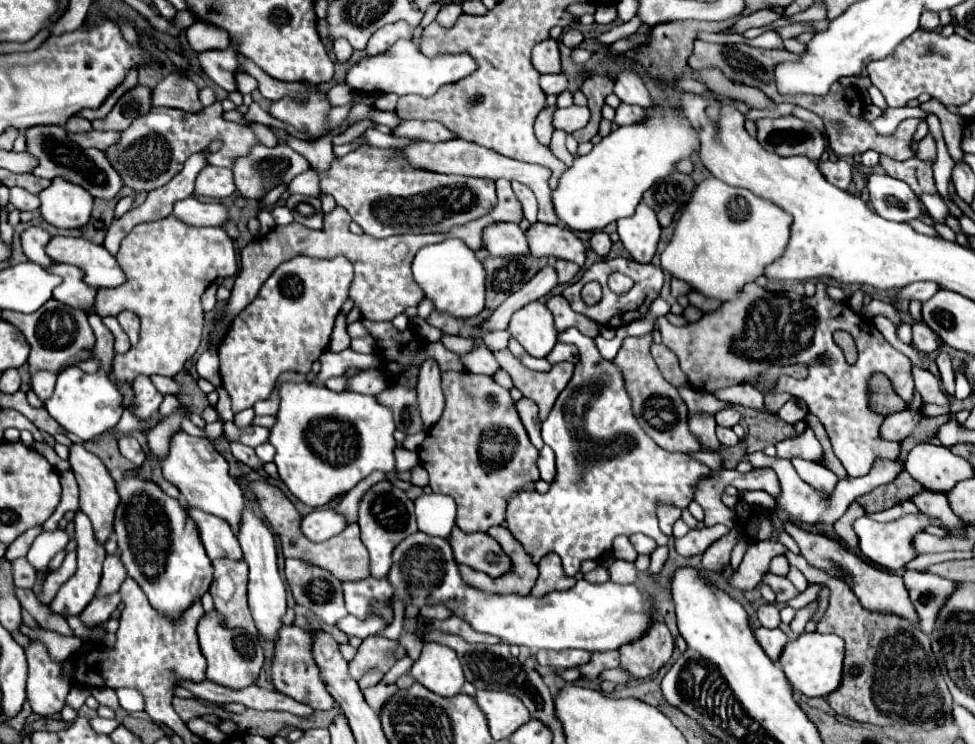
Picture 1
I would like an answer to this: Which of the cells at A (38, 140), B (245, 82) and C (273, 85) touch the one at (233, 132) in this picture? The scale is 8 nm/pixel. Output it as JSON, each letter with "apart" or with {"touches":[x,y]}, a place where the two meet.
{"A":{"touches":[114,168]},"B":"apart","C":"apart"}

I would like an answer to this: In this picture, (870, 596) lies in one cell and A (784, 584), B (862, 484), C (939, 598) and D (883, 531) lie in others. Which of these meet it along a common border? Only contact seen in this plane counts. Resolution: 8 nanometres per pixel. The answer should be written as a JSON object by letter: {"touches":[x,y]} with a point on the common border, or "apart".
{"A":"apart","B":{"touches":[791,521]},"C":{"touches":[909,598]},"D":{"touches":[877,565]}}

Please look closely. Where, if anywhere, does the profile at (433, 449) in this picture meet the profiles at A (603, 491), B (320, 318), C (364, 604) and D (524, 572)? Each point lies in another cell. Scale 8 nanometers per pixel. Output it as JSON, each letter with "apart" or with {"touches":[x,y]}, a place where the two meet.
{"A":{"touches":[511,496]},"B":"apart","C":"apart","D":{"touches":[493,526]}}

